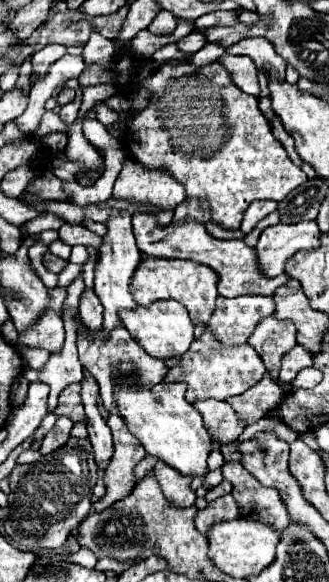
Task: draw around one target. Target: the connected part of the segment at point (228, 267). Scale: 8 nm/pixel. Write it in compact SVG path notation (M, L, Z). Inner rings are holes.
M138 213L132 217L134 237L138 243L138 249L148 257L160 257L160 259L190 259L196 263L204 263L212 267L218 273L218 293L222 297L240 297L240 295L274 295L274 291L280 285L286 285L290 279L288 273L282 273L278 277L266 277L258 265L258 255L254 247L248 247L244 241L222 241L214 239L206 233L204 225L188 219L180 223L170 223L168 227L160 227L156 223L154 215Z

